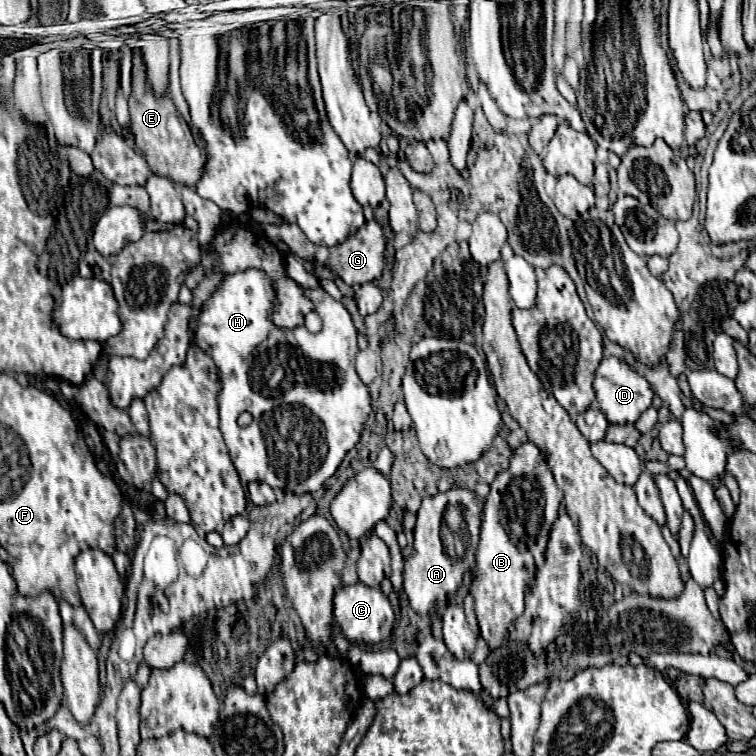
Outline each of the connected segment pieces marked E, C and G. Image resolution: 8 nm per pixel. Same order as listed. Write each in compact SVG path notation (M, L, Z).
M134 50L134 68L132 68L132 94L130 94L130 132L134 134L136 146L144 154L150 170L154 174L166 176L184 186L196 186L200 180L200 168L204 168L204 152L196 146L188 124L176 112L174 102L168 96L156 98L146 82L146 68L140 54Z
M360 582L352 586L342 586L340 590L336 590L332 602L334 602L334 618L348 642L378 644L390 636L394 624L394 612L390 608L388 598L380 592L380 588L368 588Z
M376 220L366 222L358 232L334 248L336 260L326 268L348 286L366 284L380 278L384 268L384 234Z

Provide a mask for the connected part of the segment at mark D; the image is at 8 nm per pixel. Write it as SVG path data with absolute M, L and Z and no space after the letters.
M614 356L600 362L594 378L594 394L598 408L606 414L606 420L610 424L634 424L640 418L640 414L646 408L650 408L654 398L650 384L642 376L632 372L632 368L624 360L618 360Z

